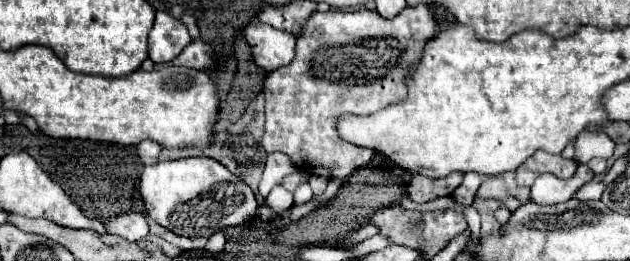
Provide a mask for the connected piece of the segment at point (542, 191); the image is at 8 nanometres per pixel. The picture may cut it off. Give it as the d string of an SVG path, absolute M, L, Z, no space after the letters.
M579 164L575 176L569 178L569 180L561 180L561 178L557 178L553 174L543 174L531 186L531 202L541 204L541 206L567 202L593 176L595 174L593 174L593 170L587 164Z

